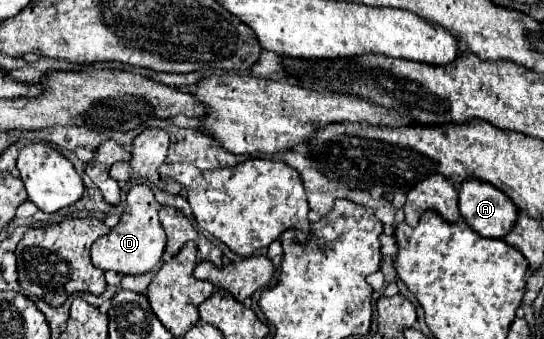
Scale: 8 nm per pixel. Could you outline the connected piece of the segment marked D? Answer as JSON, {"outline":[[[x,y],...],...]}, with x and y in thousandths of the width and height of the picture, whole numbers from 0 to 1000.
{"outline":[[[248,543],[233,566],[233,608],[222,631],[222,649],[197,696],[171,714],[167,726],[167,767],[186,796],[208,796],[219,808],[267,808],[278,802],[285,785],[296,779],[296,755],[303,737],[303,696],[300,667],[289,643],[292,602],[270,543]]]}

